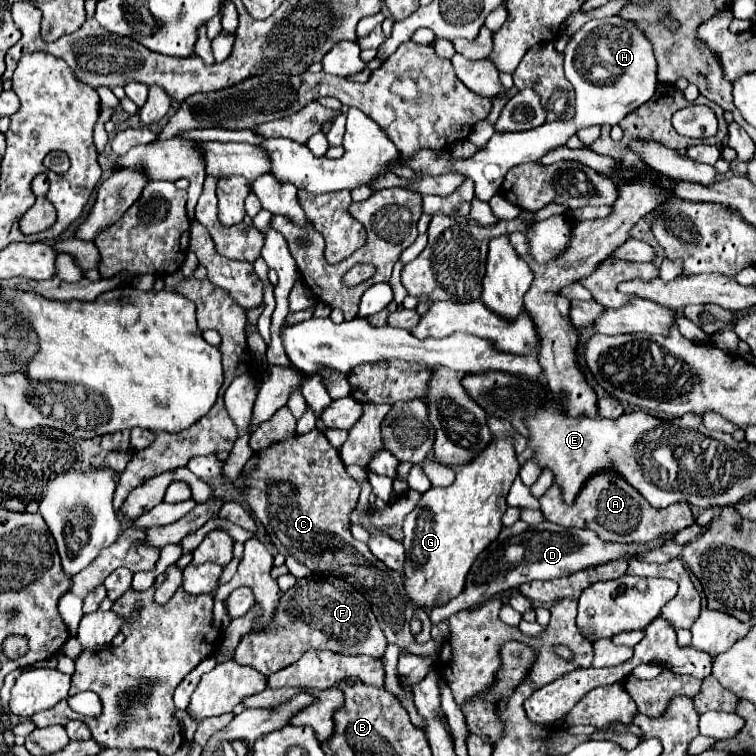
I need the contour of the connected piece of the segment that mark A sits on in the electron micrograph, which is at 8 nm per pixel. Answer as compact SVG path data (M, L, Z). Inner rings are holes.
M601 471L589 477L589 481L585 481L573 503L563 501L561 489L555 483L545 495L539 497L539 505L545 519L551 523L563 527L589 527L601 539L621 543L651 541L653 537L657 537L657 533L677 533L695 523L695 517L687 503L673 503L665 509L655 509L641 497L641 493L633 485L629 485L615 471Z

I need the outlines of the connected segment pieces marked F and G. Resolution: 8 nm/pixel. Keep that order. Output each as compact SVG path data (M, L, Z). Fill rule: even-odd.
M317 575L297 579L295 587L281 595L265 629L261 629L259 635L257 631L249 631L241 637L233 659L239 665L249 665L269 677L275 671L295 663L307 649L329 649L333 653L371 655L381 659L385 645L385 635L379 629L369 601L343 579L333 575Z
M507 433L505 437L495 437L491 445L487 445L477 457L473 457L469 463L461 465L455 469L455 481L449 487L431 487L425 491L415 505L415 509L405 517L403 523L403 545L407 553L407 563L405 563L405 589L409 597L413 597L413 603L425 609L431 609L437 605L437 601L445 603L447 599L455 597L461 593L465 585L465 575L477 555L497 539L501 531L501 517L507 511L507 493L519 475L519 461L515 457L515 447L513 447L513 435Z

